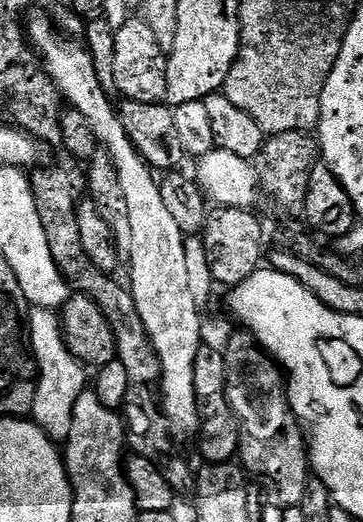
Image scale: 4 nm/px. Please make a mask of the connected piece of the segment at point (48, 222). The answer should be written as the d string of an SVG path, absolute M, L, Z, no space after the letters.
M64 160L58 166L49 166L46 170L37 168L32 171L33 195L39 212L39 220L43 220L43 232L47 232L47 244L51 248L51 256L59 268L59 272L80 293L99 304L101 311L113 328L115 344L117 345L116 361L127 368L127 380L130 391L154 389L155 384L161 380L161 365L159 364L159 352L152 344L151 336L143 326L143 319L139 316L135 300L130 291L120 286L115 279L109 278L108 273L103 272L92 262L92 257L84 251L80 242L79 220L77 208L87 194L87 174L81 170L76 161Z

